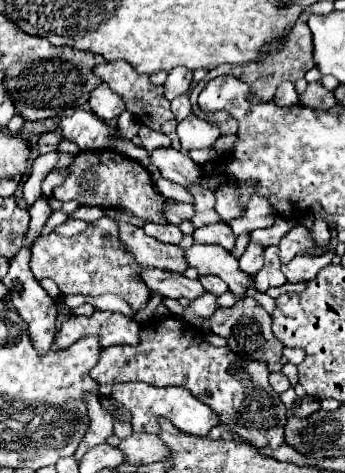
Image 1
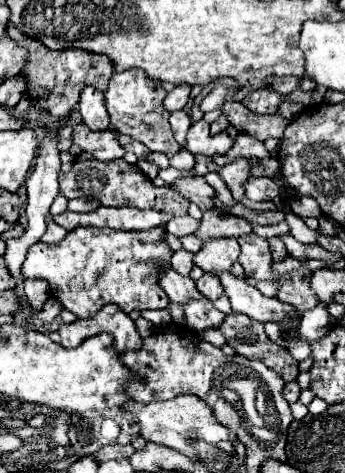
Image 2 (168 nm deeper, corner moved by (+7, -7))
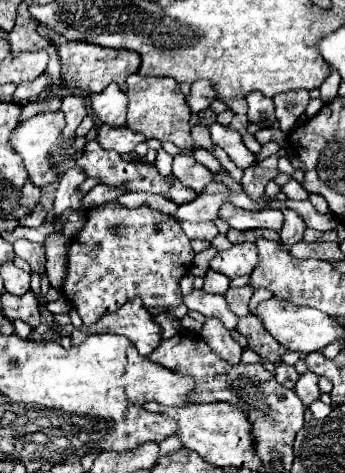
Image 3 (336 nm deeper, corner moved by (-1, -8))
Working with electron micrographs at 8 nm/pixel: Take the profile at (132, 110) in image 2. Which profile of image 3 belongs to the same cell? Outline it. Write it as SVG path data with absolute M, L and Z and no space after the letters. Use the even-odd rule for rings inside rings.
M130 74L128 80L128 108L126 108L126 126L134 132L144 134L146 138L156 138L160 142L174 142L180 150L192 150L190 138L190 110L184 102L184 94L178 88L178 82L168 76L140 76Z

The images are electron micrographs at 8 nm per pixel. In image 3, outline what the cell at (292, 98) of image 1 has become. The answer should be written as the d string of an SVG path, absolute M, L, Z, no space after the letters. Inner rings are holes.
M252 92L246 96L248 102L248 120L250 122L274 122L274 102L260 92Z

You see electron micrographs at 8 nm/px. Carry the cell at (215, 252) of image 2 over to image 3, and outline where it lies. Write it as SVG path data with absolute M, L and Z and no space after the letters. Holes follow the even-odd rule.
M240 242L228 250L218 252L210 260L210 268L220 274L226 274L228 278L236 278L236 276L250 274L254 270L256 262L258 262L256 246L250 242Z

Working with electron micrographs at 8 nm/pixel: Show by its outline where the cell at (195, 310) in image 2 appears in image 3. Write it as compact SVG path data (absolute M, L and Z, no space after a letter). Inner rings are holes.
M206 318L202 330L200 330L200 336L204 338L204 342L216 352L220 354L224 360L232 360L232 362L238 362L240 360L240 354L242 354L242 348L238 346L238 342L234 340L232 336L232 330L226 330L220 320L216 318Z

